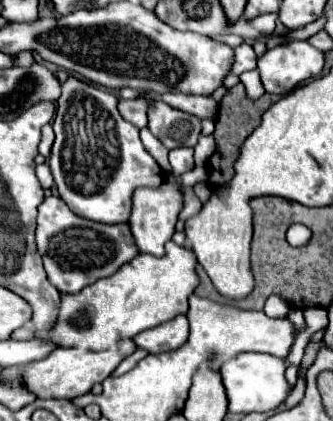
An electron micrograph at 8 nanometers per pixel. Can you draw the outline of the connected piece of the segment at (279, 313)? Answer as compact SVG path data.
M269 297L267 299L267 303L265 303L265 315L267 317L273 317L273 319L285 319L287 317L287 311L289 311L289 305L283 301L283 299L279 299L279 297Z

